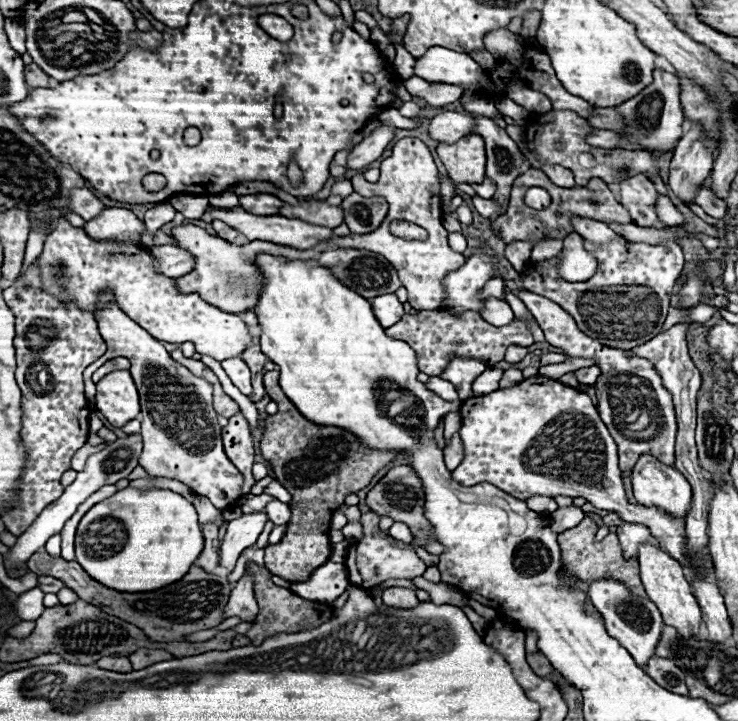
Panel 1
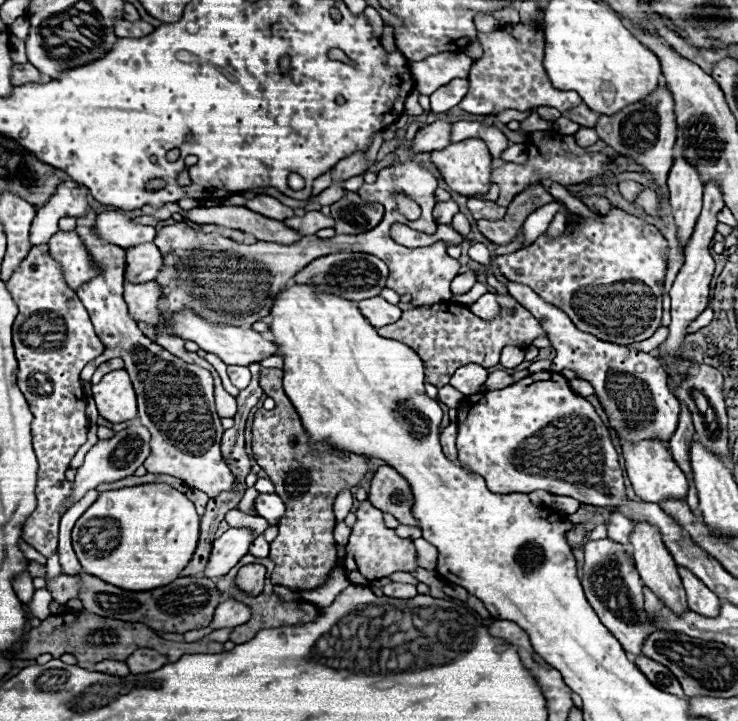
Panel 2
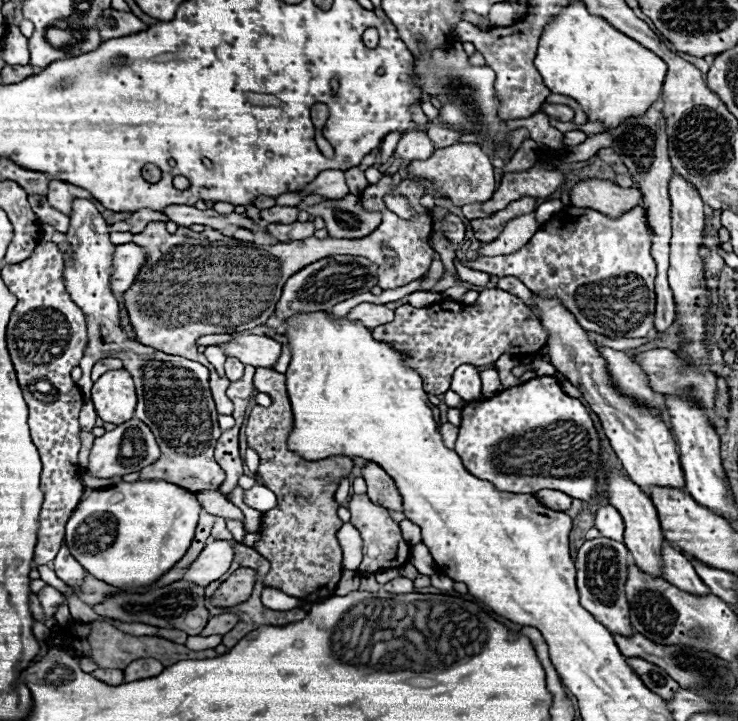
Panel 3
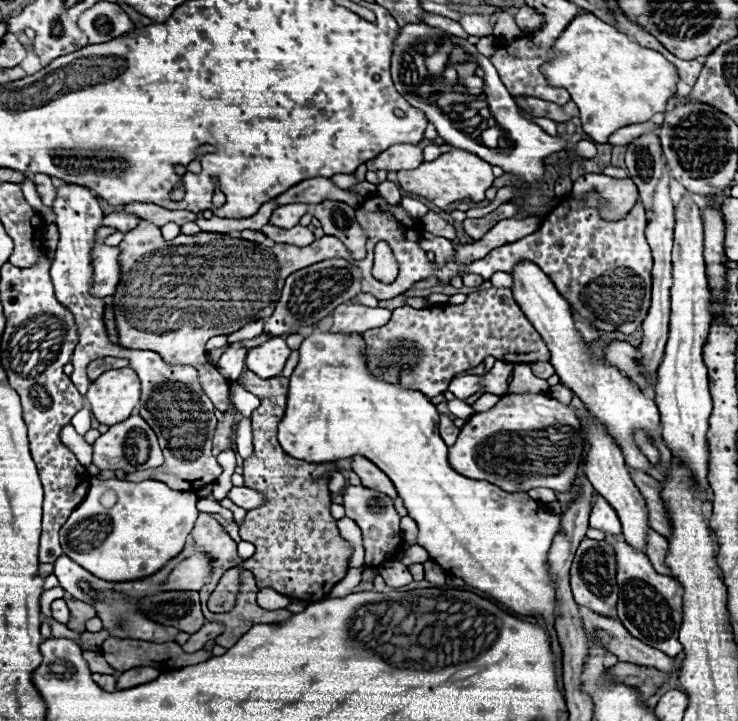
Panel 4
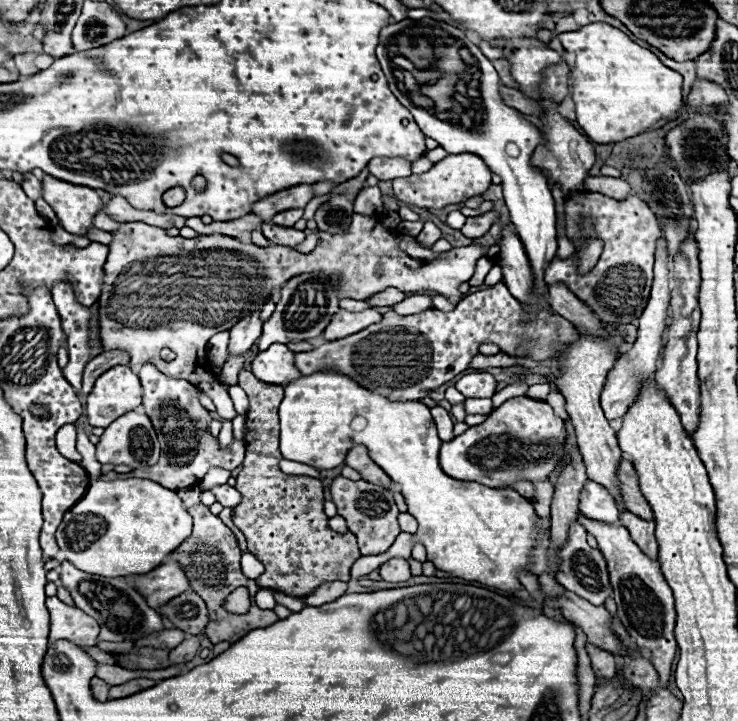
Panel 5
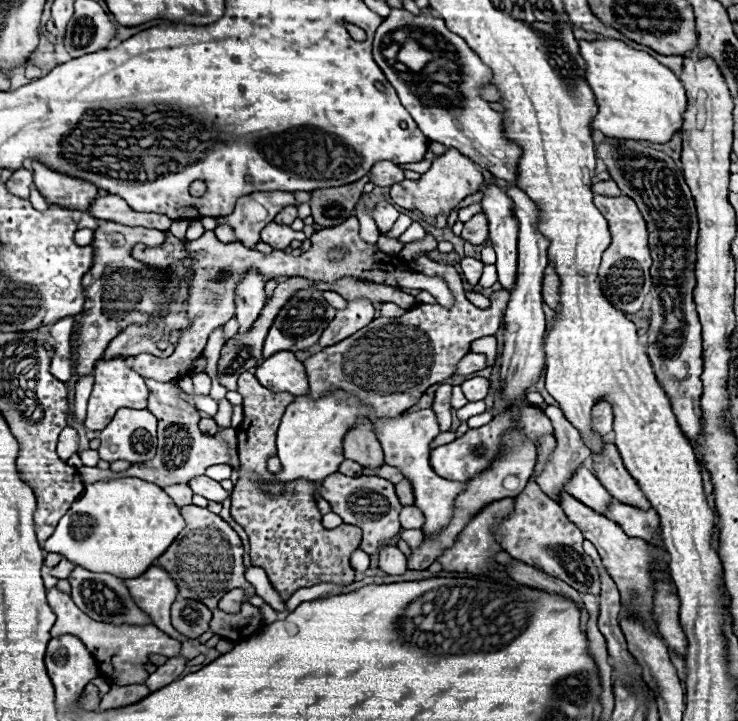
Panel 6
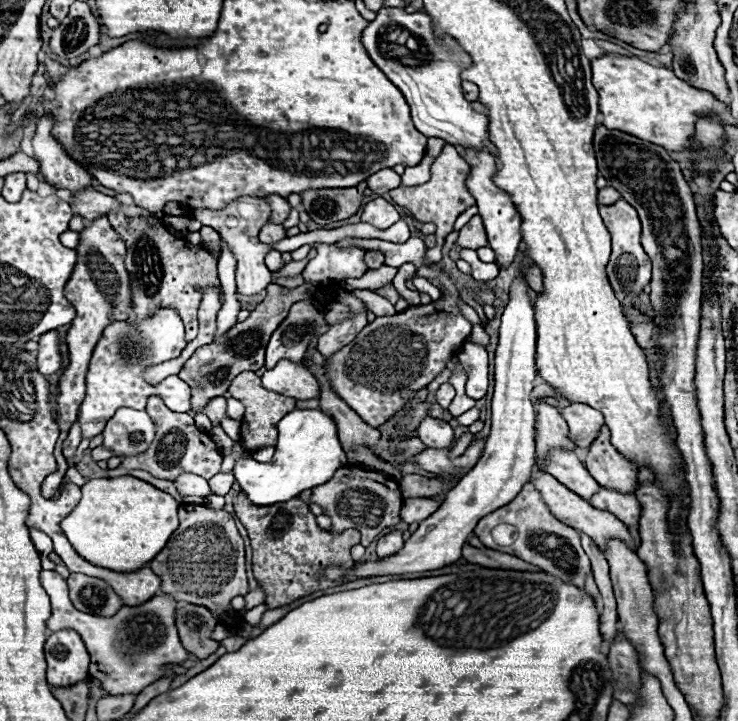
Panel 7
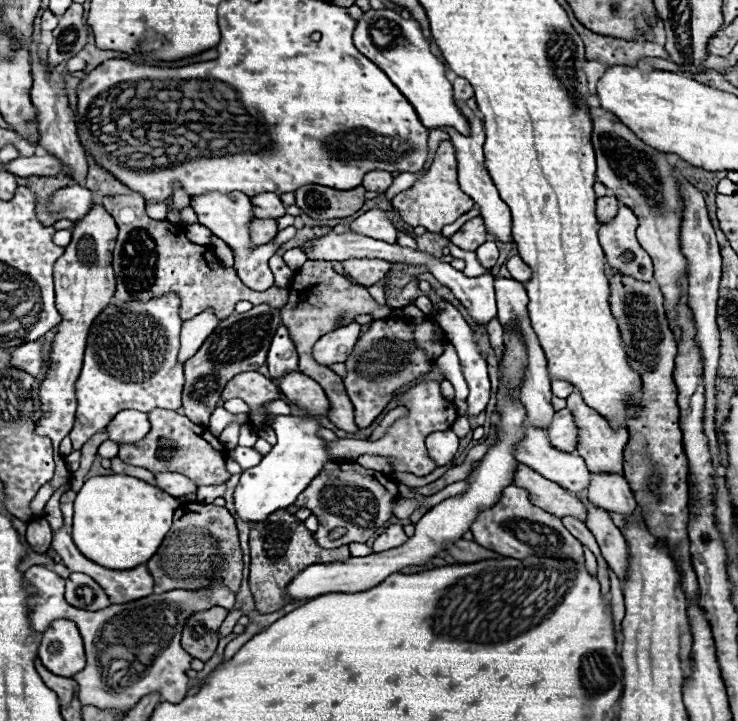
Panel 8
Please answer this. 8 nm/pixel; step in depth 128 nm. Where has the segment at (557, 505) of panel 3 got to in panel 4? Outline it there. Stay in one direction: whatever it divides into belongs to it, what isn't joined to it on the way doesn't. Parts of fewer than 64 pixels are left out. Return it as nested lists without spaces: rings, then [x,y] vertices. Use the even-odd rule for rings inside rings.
[[[532,488],[532,490],[528,490],[528,494],[530,494],[534,500],[542,502],[542,504],[548,504],[548,502],[556,502],[556,500],[558,500],[558,498],[556,498],[556,492],[550,490],[550,488]]]

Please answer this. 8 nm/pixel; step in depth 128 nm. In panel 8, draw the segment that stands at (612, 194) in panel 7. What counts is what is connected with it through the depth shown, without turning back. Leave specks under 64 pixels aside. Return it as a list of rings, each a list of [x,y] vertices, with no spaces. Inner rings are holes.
[[[598,198],[596,200],[596,216],[598,216],[600,224],[614,218],[616,210],[618,210],[618,200],[616,198]]]

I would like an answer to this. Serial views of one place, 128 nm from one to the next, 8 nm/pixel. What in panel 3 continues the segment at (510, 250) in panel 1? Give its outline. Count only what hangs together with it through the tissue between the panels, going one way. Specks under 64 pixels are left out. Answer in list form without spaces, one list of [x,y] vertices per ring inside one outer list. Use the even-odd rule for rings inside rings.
[[[548,200],[548,202],[540,204],[540,206],[536,208],[536,212],[534,212],[538,226],[542,226],[548,218],[552,218],[560,208],[562,208],[562,202],[560,202],[560,200]]]

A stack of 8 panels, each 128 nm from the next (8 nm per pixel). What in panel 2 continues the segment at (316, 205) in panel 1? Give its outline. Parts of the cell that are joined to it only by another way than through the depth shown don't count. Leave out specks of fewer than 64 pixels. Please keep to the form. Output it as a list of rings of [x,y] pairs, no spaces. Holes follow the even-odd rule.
[[[306,212],[304,216],[292,216],[284,220],[286,226],[296,228],[300,234],[316,234],[322,228],[334,228],[334,218],[324,216],[322,212]]]

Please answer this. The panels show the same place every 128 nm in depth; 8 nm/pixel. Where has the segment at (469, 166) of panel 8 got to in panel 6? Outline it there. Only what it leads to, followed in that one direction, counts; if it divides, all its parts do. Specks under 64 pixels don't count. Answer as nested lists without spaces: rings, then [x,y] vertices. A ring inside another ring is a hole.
[[[494,178],[482,198],[484,214],[490,224],[490,244],[496,250],[498,282],[502,288],[512,290],[518,274],[518,224],[512,212],[512,202],[506,192],[494,186]]]

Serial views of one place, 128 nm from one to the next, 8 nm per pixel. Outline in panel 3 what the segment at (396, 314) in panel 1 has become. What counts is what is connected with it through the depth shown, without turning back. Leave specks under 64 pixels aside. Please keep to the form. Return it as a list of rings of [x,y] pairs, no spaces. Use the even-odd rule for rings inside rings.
[[[362,302],[358,306],[354,306],[348,316],[350,320],[360,320],[366,328],[376,328],[376,326],[382,326],[382,324],[388,324],[392,322],[394,318],[394,310],[386,308],[384,304],[372,304],[372,302]]]

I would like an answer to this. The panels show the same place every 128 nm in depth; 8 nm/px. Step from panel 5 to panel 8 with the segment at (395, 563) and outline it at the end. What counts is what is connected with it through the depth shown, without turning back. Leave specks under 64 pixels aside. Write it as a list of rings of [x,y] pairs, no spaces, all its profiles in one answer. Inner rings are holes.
[[[388,526],[384,534],[380,534],[372,546],[374,552],[384,552],[384,550],[390,550],[390,548],[398,548],[402,546],[402,542],[406,542],[408,536],[404,534],[402,526]]]

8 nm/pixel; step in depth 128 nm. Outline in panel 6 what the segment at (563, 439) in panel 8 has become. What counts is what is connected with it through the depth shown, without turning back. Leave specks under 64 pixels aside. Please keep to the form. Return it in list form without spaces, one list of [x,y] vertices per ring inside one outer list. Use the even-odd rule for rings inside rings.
[[[602,400],[592,408],[592,428],[600,434],[608,434],[612,430],[612,420],[614,420],[614,412],[612,412],[612,404]]]

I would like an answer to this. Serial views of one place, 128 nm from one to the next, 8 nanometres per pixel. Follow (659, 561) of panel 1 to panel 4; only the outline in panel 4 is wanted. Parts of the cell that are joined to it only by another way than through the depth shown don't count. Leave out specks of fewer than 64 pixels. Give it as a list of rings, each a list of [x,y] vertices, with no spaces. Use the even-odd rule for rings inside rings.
[[[596,418],[586,422],[583,430],[586,434],[585,440],[588,447],[582,466],[583,472],[586,472],[586,476],[592,482],[594,490],[600,496],[604,496],[612,504],[612,508],[618,512],[618,518],[622,522],[624,540],[634,550],[646,552],[646,536],[648,536],[648,530],[650,530],[650,526],[648,526],[648,510],[644,508],[644,496],[640,494],[636,484],[630,480],[628,465],[625,463],[620,447]]]

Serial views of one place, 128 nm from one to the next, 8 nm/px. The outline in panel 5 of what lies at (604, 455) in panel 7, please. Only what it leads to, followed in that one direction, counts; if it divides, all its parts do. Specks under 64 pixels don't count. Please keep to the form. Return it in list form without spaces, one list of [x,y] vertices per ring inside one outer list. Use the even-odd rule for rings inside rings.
[[[622,460],[618,474],[620,474],[618,478],[620,478],[622,498],[624,498],[628,512],[632,512],[644,520],[654,520],[654,512],[652,512],[648,500],[644,498],[644,494],[640,492],[640,482],[638,482],[638,474],[636,474],[634,466],[628,460]]]

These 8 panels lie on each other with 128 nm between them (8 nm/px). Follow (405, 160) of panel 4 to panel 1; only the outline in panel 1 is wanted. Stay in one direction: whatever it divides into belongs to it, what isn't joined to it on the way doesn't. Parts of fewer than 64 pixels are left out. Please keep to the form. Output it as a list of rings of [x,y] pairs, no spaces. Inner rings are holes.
[[[448,110],[430,120],[430,138],[438,142],[456,142],[456,138],[464,138],[464,134],[472,134],[474,124],[476,124],[476,116]]]

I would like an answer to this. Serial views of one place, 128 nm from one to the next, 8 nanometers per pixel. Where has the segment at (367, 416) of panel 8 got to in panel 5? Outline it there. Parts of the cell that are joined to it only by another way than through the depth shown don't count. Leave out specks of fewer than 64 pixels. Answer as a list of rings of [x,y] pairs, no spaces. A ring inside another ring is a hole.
[[[500,282],[488,290],[462,298],[452,312],[440,312],[434,308],[410,316],[386,312],[382,322],[352,336],[326,342],[310,352],[298,352],[294,356],[294,366],[302,374],[326,368],[340,370],[360,386],[390,400],[422,400],[432,390],[470,368],[472,358],[480,354],[478,348],[486,342],[496,344],[508,356],[548,360],[576,340],[576,328],[562,316],[554,316],[550,322],[536,318],[524,320],[522,304]]]

